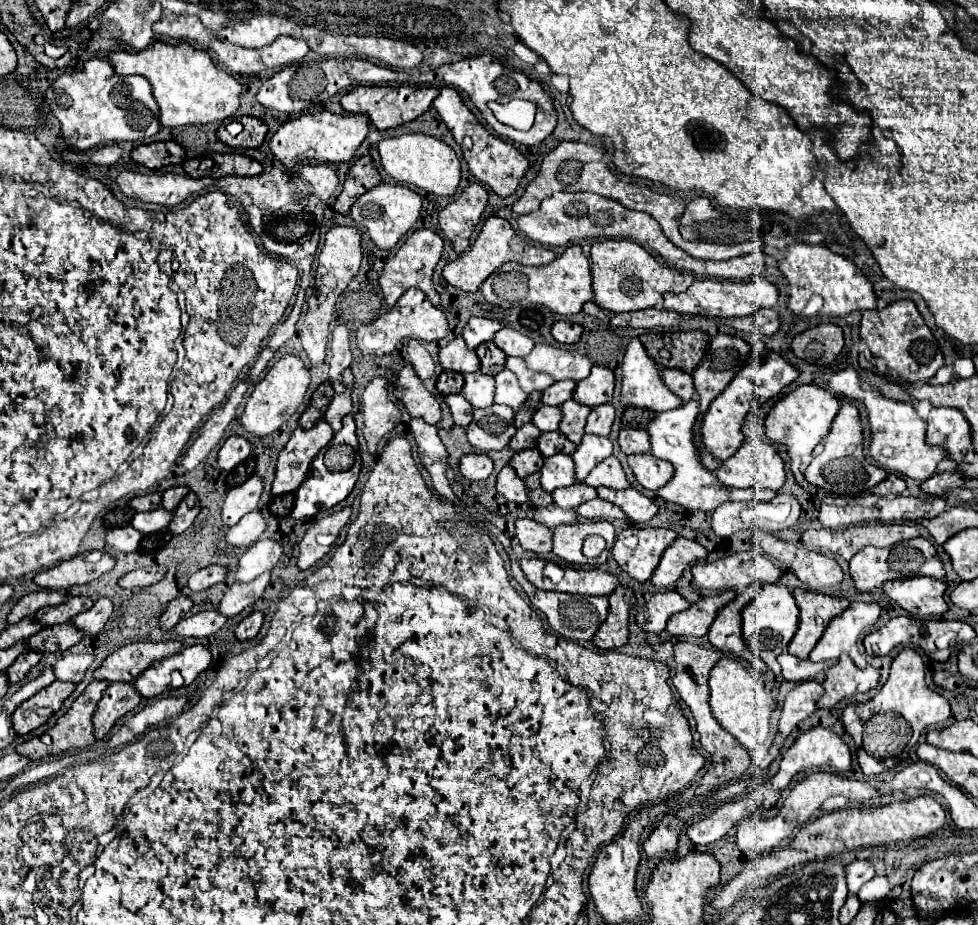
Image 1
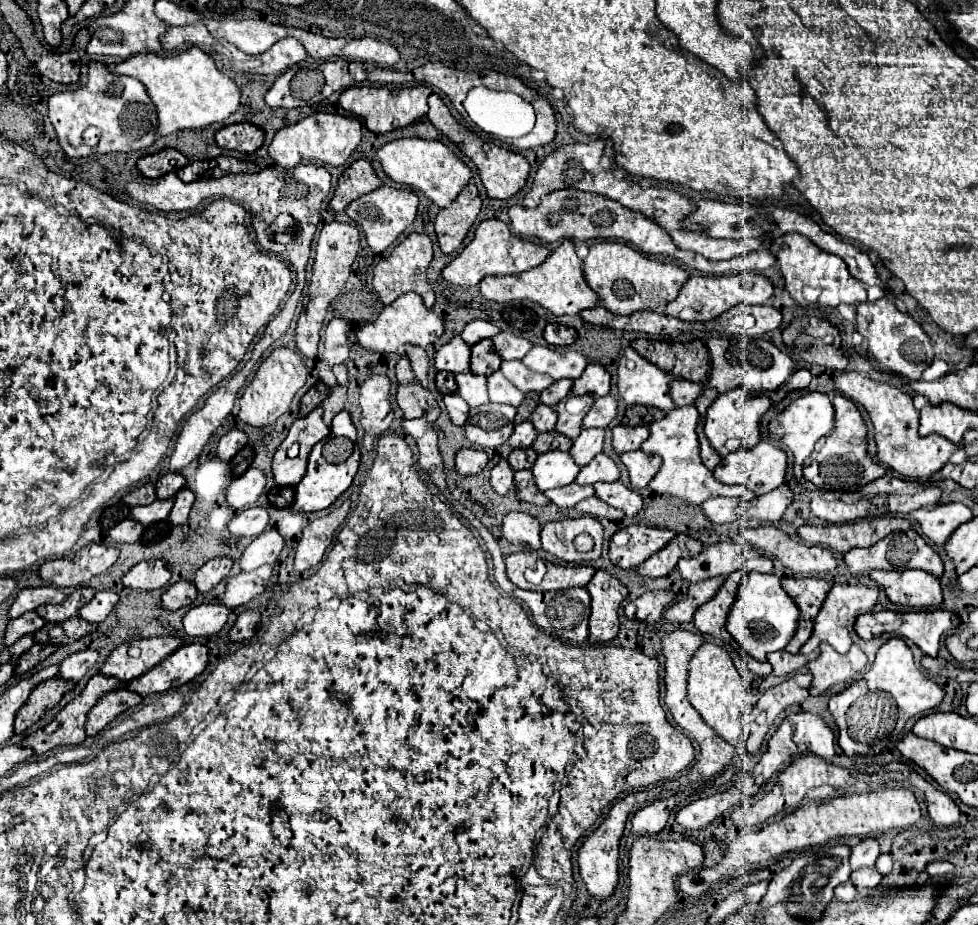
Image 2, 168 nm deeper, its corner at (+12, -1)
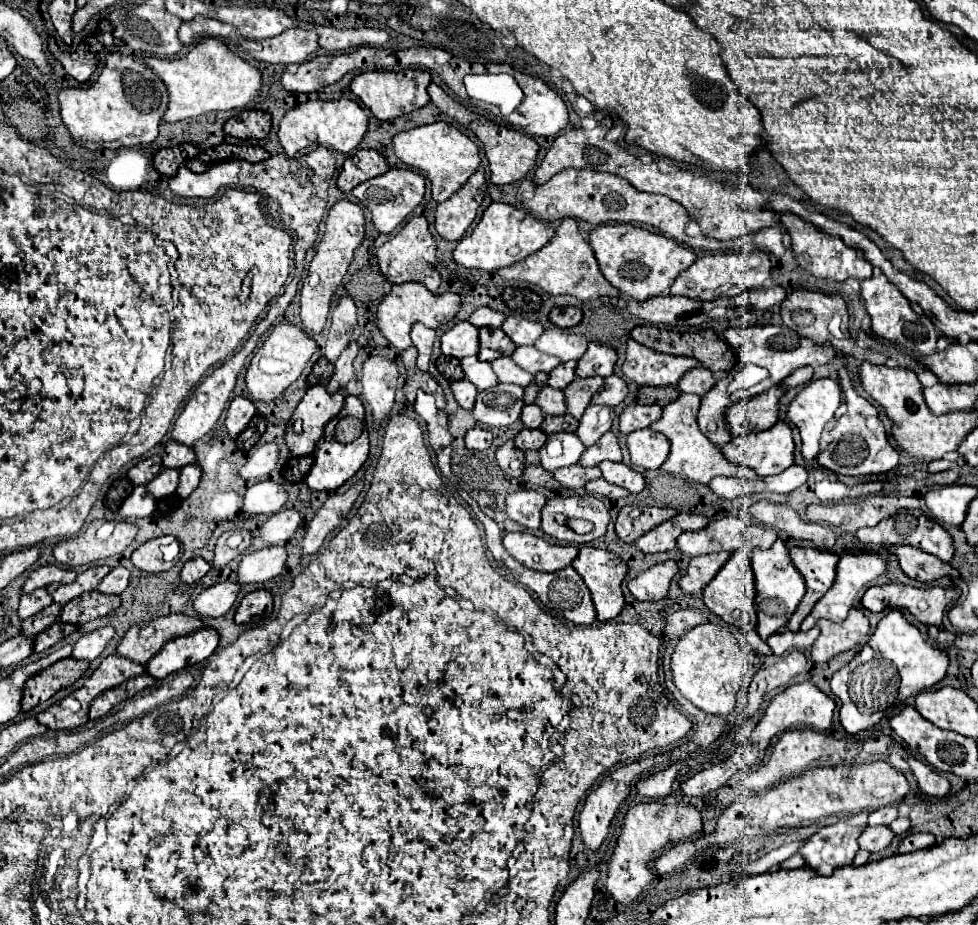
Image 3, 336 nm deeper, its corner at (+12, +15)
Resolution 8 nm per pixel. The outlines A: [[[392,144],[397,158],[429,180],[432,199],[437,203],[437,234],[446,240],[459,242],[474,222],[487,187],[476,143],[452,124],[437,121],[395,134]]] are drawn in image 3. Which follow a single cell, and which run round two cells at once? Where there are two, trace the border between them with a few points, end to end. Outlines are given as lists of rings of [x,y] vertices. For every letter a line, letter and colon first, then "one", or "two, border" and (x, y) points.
A: two, border (480, 167), (449, 197), (437, 203)

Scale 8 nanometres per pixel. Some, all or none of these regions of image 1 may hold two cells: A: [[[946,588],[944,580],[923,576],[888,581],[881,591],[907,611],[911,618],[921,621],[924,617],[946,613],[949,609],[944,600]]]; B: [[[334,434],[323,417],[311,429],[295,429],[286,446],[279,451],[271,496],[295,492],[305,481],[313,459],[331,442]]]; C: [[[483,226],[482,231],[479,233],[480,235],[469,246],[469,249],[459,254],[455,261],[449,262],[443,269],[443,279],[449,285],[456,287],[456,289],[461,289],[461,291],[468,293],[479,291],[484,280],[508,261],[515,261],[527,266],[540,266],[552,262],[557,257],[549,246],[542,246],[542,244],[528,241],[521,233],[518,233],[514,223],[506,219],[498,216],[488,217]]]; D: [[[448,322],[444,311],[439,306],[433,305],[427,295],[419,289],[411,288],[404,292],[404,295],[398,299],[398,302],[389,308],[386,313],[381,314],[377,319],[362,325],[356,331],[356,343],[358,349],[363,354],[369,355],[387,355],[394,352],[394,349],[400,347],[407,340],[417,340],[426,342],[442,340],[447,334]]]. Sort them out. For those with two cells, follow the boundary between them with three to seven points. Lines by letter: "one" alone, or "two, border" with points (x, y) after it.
A: one
B: one
C: one
D: one

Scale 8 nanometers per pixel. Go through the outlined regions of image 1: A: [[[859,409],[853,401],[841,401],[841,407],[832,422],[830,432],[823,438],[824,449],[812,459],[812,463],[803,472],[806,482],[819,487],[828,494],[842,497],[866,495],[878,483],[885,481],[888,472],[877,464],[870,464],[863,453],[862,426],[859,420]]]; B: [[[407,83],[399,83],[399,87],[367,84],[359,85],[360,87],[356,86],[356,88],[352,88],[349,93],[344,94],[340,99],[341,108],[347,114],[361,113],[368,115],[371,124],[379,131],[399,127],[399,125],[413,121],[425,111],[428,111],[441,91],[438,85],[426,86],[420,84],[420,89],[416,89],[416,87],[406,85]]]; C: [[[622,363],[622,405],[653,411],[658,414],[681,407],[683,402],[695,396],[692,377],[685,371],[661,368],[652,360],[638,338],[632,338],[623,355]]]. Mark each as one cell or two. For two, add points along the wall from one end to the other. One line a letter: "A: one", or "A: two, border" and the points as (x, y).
A: one
B: one
C: two, border (661, 368), (659, 370), (661, 380), (683, 401)

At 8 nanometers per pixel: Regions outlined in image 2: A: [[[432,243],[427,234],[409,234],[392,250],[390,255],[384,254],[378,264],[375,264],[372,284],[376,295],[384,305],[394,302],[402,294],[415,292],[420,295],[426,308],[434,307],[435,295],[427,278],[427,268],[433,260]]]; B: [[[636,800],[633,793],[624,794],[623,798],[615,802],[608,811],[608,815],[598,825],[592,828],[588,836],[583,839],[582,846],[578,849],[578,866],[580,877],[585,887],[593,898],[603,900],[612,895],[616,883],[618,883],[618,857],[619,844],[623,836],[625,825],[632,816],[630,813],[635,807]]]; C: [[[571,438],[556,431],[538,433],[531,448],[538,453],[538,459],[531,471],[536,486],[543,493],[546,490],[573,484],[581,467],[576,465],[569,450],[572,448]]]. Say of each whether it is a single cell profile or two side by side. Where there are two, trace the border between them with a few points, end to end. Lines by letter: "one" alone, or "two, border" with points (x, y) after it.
A: one
B: one
C: two, border (568, 451), (552, 449), (539, 454)

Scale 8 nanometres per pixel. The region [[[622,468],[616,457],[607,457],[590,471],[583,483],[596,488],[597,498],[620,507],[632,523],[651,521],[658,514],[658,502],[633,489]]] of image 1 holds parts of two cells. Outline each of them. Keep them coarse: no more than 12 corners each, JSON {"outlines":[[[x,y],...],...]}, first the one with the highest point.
{"outlines":[[[607,457],[583,483],[616,490],[631,486],[616,457]],[[597,487],[597,498],[620,507],[637,524],[652,520],[658,502],[629,489]]]}

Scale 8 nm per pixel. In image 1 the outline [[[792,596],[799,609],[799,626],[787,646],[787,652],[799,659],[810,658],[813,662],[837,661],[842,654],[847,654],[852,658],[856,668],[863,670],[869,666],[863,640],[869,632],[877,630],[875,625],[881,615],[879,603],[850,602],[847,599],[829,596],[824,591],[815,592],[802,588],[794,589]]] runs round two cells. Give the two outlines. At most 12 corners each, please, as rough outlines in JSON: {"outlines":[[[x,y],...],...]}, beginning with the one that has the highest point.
{"outlines":[[[794,589],[799,626],[786,651],[809,659],[850,601]],[[853,601],[831,619],[809,655],[869,664],[865,635],[877,630],[879,603]]]}

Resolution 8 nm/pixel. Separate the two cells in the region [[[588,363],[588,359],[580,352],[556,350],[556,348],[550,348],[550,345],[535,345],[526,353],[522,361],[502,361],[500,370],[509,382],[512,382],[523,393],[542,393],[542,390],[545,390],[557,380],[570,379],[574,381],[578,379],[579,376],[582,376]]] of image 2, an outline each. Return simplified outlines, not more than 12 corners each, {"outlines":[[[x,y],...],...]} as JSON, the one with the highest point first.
{"outlines":[[[535,345],[521,361],[555,381],[576,380],[588,359]],[[502,361],[500,370],[523,393],[542,393],[555,382],[521,361]]]}

